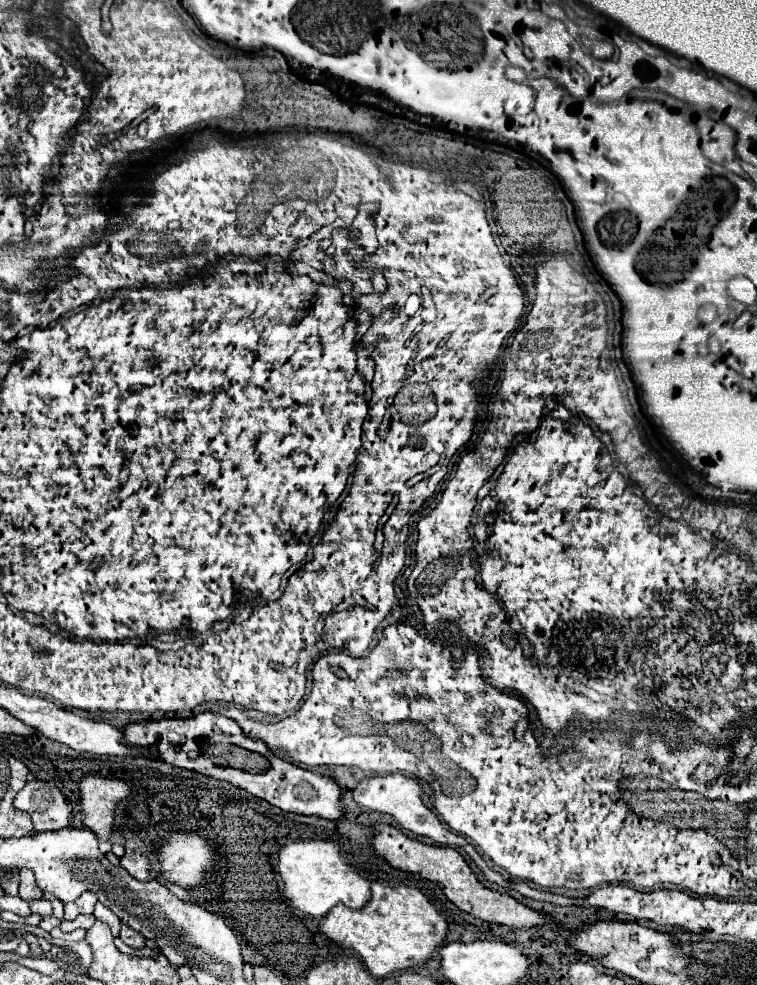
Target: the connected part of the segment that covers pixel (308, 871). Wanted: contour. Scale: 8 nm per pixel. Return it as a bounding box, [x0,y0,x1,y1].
[279,840,371,918]

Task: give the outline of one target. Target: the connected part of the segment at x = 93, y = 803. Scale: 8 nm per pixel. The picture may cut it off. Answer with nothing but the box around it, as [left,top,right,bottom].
[79,776,129,840]

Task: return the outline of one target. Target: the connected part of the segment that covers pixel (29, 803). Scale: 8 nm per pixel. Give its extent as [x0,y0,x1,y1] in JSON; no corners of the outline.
[15,780,71,832]

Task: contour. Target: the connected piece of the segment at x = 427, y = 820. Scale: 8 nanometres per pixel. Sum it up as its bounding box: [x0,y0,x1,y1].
[353,774,469,848]

